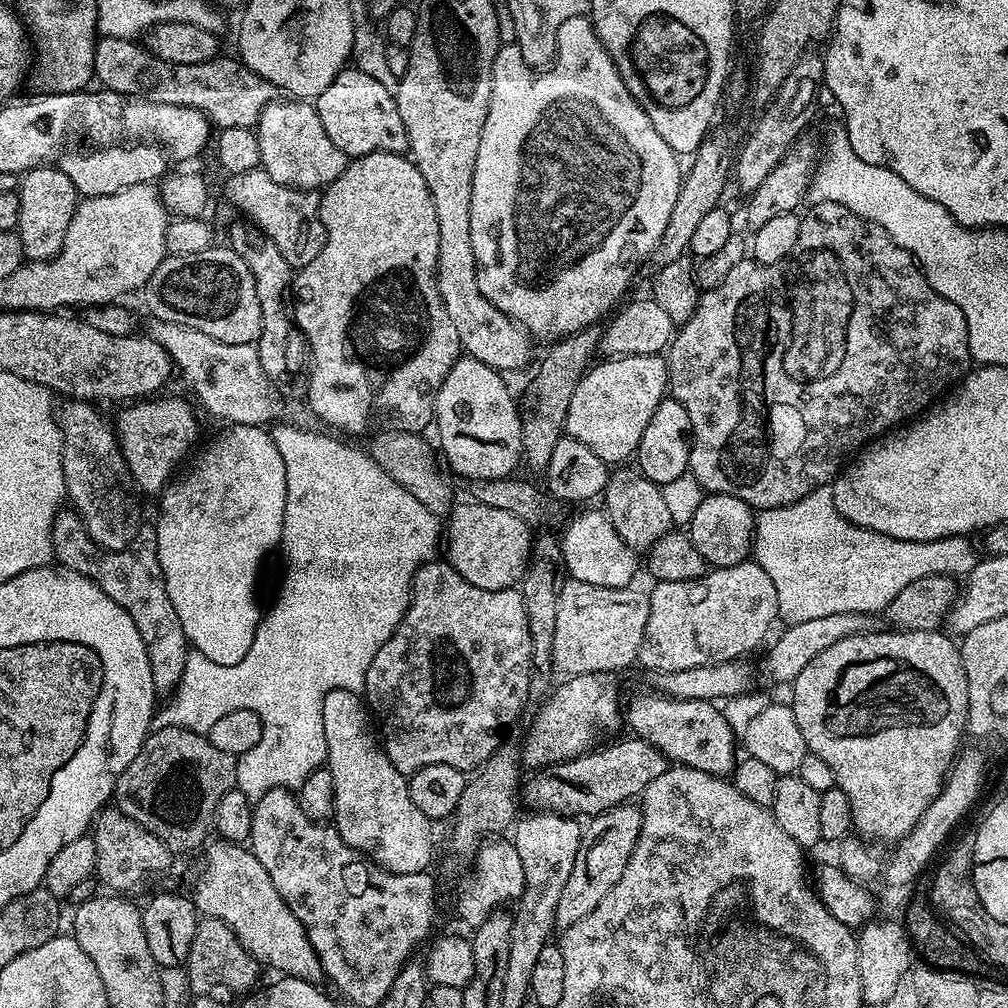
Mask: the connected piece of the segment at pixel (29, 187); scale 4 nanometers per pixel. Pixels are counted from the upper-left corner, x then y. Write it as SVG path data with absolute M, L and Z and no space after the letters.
M40 165L25 173L19 183L19 222L16 230L20 238L21 251L29 260L49 260L56 256L61 249L62 239L65 238L66 230L69 228L70 218L76 212L76 205L79 203L80 195L76 187L66 177L66 174L53 165Z

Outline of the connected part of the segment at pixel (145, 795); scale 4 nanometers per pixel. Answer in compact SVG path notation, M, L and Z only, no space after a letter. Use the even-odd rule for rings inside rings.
M157 727L145 738L142 750L138 750L134 762L130 762L130 766L126 766L126 770L122 770L122 774L117 778L115 807L134 818L134 822L138 822L146 830L150 830L150 834L157 836L174 854L188 852L191 848L199 849L209 839L208 832L210 836L213 831L214 810L218 810L222 794L236 787L236 762L237 757L226 754L226 750L218 750L218 746L208 741L207 735L187 732L185 728ZM184 784L192 791L196 808L188 808L184 801Z

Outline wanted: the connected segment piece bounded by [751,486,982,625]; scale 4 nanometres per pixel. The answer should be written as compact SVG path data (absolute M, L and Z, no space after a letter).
M828 486L793 504L761 508L755 518L751 555L774 582L779 619L785 625L843 612L883 613L910 582L930 575L964 578L982 559L968 536L910 542L851 524L838 514Z

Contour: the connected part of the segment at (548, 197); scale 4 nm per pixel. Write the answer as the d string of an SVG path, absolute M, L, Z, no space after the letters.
M588 16L566 18L566 22L562 22L555 61L543 70L528 67L515 42L501 44L492 67L490 110L482 126L478 162L474 162L474 182L470 190L470 246L474 248L478 290L482 290L482 294L486 294L498 310L523 325L537 341L548 342L553 338L569 336L571 332L603 321L625 299L624 291L631 286L636 267L655 253L656 244L666 230L666 222L670 222L670 210L674 210L674 202L678 202L682 179L682 164L680 168L676 160L679 160L677 152L666 146L662 134L658 134L650 118L646 118L646 110L642 110L630 90L626 90L626 82L622 82L610 54L596 37Z

